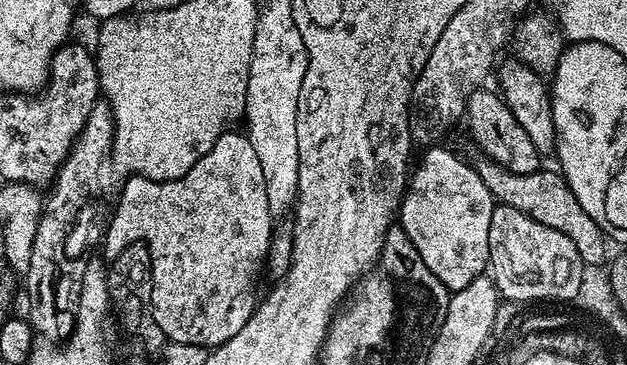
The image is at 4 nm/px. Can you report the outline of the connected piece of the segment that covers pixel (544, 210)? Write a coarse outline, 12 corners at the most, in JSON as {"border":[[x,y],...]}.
{"border":[[486,156],[475,171],[499,204],[562,231],[585,266],[609,242],[555,168],[515,173]]}

